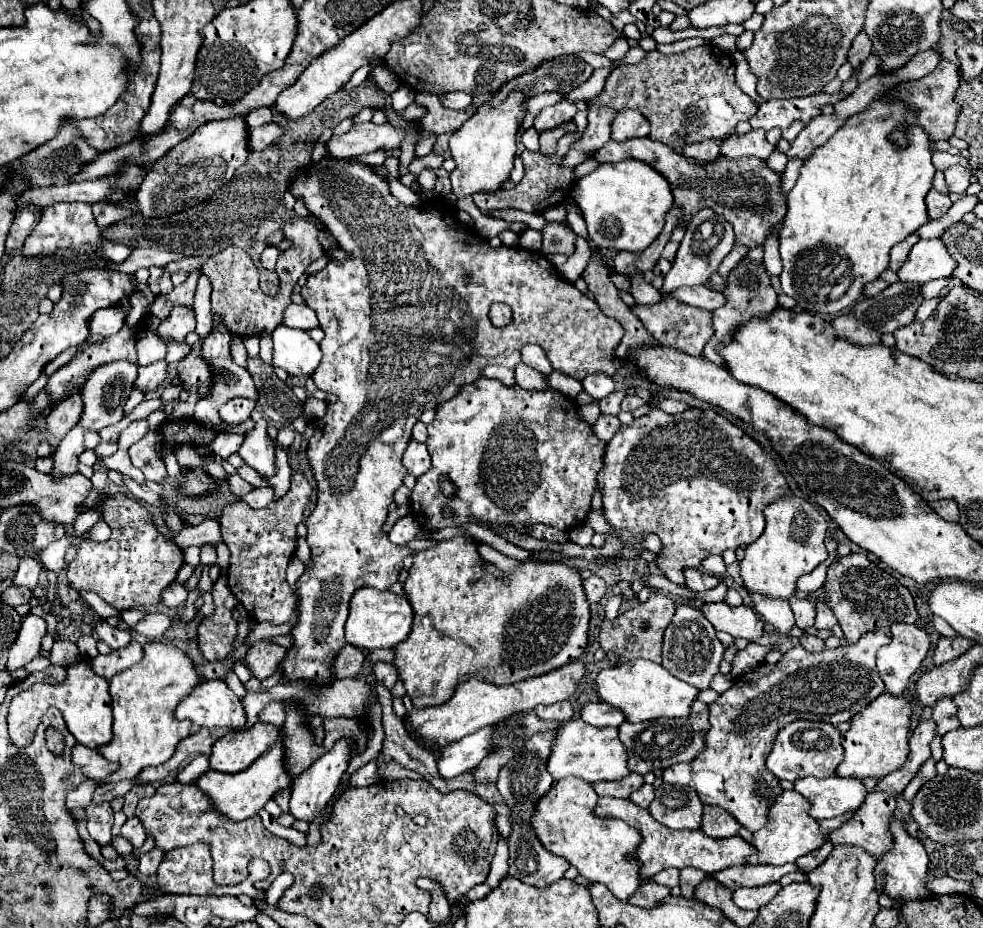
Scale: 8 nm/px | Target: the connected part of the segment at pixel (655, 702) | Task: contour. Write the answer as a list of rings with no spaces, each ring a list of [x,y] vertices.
[[[634,659],[612,669],[602,669],[594,683],[596,683],[598,699],[622,711],[626,721],[630,723],[650,721],[658,717],[686,717],[690,713],[690,703],[698,695],[696,687],[676,679],[662,665],[646,659]]]

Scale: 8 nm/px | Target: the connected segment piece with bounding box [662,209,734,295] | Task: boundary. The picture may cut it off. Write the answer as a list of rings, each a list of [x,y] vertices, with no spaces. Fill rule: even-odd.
[[[700,209],[688,229],[686,229],[686,235],[680,243],[680,249],[676,253],[676,261],[672,265],[672,269],[668,271],[668,275],[664,277],[664,287],[662,287],[662,293],[668,295],[670,291],[682,287],[682,285],[702,285],[704,281],[710,279],[710,275],[714,271],[718,271],[722,259],[730,253],[730,249],[734,247],[734,231],[732,231],[732,225],[724,219],[724,217],[718,217],[714,211],[710,209]],[[704,223],[710,223],[712,225],[712,231],[710,233],[702,233],[700,231],[700,225]]]

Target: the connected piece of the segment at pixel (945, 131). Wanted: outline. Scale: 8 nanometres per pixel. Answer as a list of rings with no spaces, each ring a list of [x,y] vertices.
[[[942,57],[932,73],[928,73],[922,79],[899,85],[889,99],[904,101],[912,111],[916,111],[916,121],[928,133],[930,141],[940,141],[940,139],[950,139],[954,135],[956,119],[960,113],[960,105],[954,101],[956,89],[958,89],[958,67]]]

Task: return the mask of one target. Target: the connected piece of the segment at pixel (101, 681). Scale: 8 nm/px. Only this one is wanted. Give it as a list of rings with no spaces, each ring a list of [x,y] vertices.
[[[82,659],[76,665],[68,667],[66,679],[62,683],[58,683],[58,685],[46,685],[46,683],[32,685],[30,689],[18,693],[10,701],[8,731],[10,731],[10,739],[16,747],[22,749],[30,743],[30,739],[34,735],[34,731],[30,729],[30,721],[36,723],[38,713],[42,715],[42,707],[44,709],[46,707],[60,709],[68,731],[76,737],[78,743],[82,743],[90,749],[98,749],[100,745],[106,745],[112,739],[112,705],[110,705],[110,693],[108,693],[108,679],[92,673],[90,659]]]

